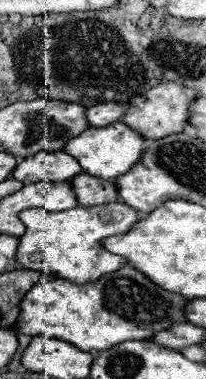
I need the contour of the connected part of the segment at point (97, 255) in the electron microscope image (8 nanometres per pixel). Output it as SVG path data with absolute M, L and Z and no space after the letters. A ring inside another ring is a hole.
M114 202L114 204L102 204L96 208L70 208L70 210L62 210L62 212L48 212L42 208L30 208L18 214L18 218L22 220L22 224L26 226L24 236L20 236L20 244L18 244L18 252L16 252L16 264L20 268L28 268L28 270L38 270L42 274L48 276L58 276L70 282L94 282L104 274L114 272L116 268L122 266L124 258L116 256L116 254L108 254L102 246L100 240L106 236L114 236L114 234L124 234L128 232L136 222L138 222L138 212L132 210L130 206L126 206L124 202Z

